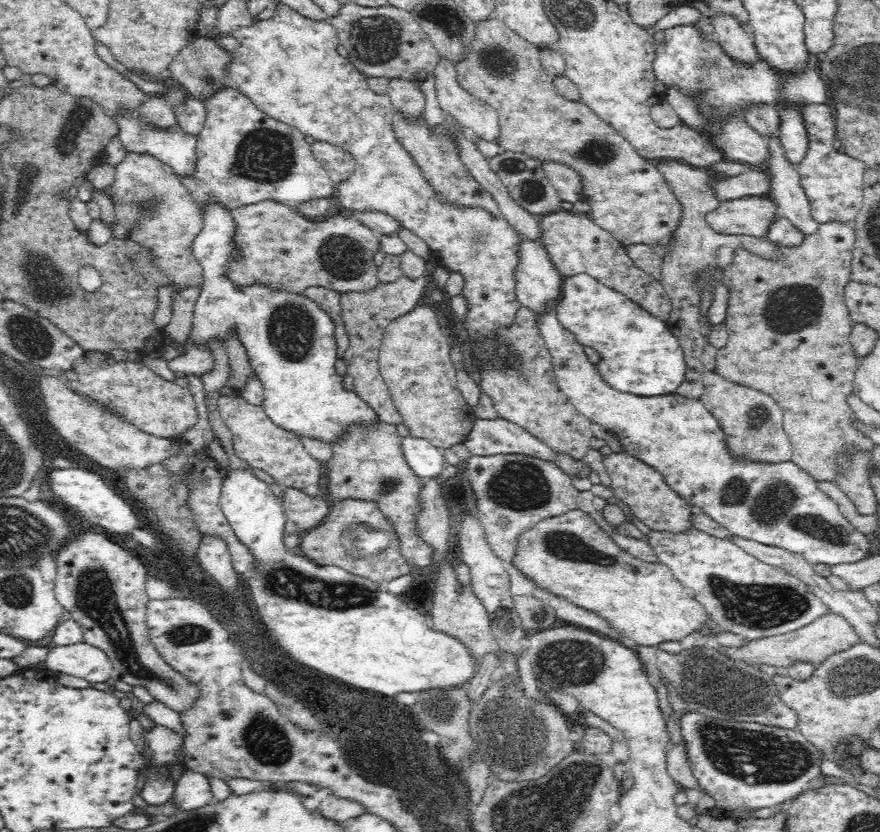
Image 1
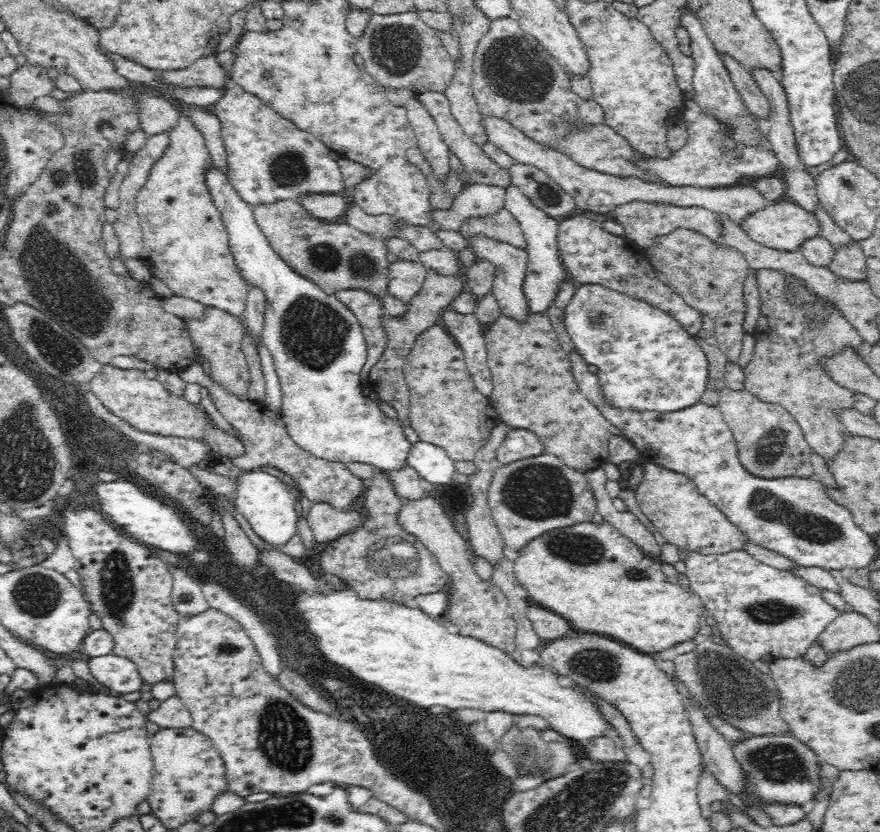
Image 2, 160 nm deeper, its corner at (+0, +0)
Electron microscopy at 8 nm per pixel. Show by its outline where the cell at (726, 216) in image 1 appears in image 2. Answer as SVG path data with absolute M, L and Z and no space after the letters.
M787 201L770 203L764 210L756 210L740 220L737 228L746 233L748 239L754 240L768 248L776 250L797 251L798 246L814 236L820 236L821 227L814 213L806 213L802 208Z

